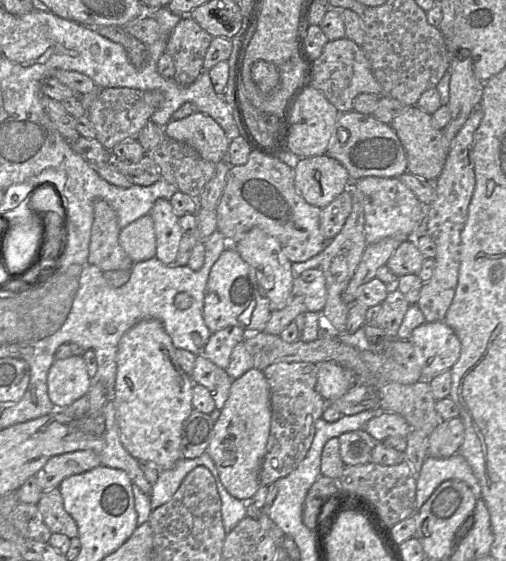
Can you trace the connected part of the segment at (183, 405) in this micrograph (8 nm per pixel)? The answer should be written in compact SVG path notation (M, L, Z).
M156 319L143 320L121 337L117 350L112 401L123 448L136 460L168 470L181 458L184 421L193 410L193 382L178 365L175 347Z

